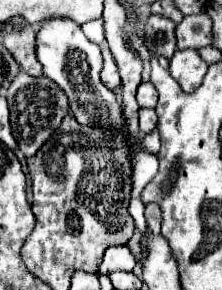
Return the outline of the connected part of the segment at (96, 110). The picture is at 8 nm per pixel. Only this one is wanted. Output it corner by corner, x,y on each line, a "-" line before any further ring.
67,18
45,20
37,32
37,58
43,64
43,74
57,82
57,86
61,86
61,90
67,94
71,114
77,122
81,122
81,126
125,132
125,116
121,112
121,104
115,98
113,90
109,90
99,78
99,72
103,68
101,50
83,34
79,24

